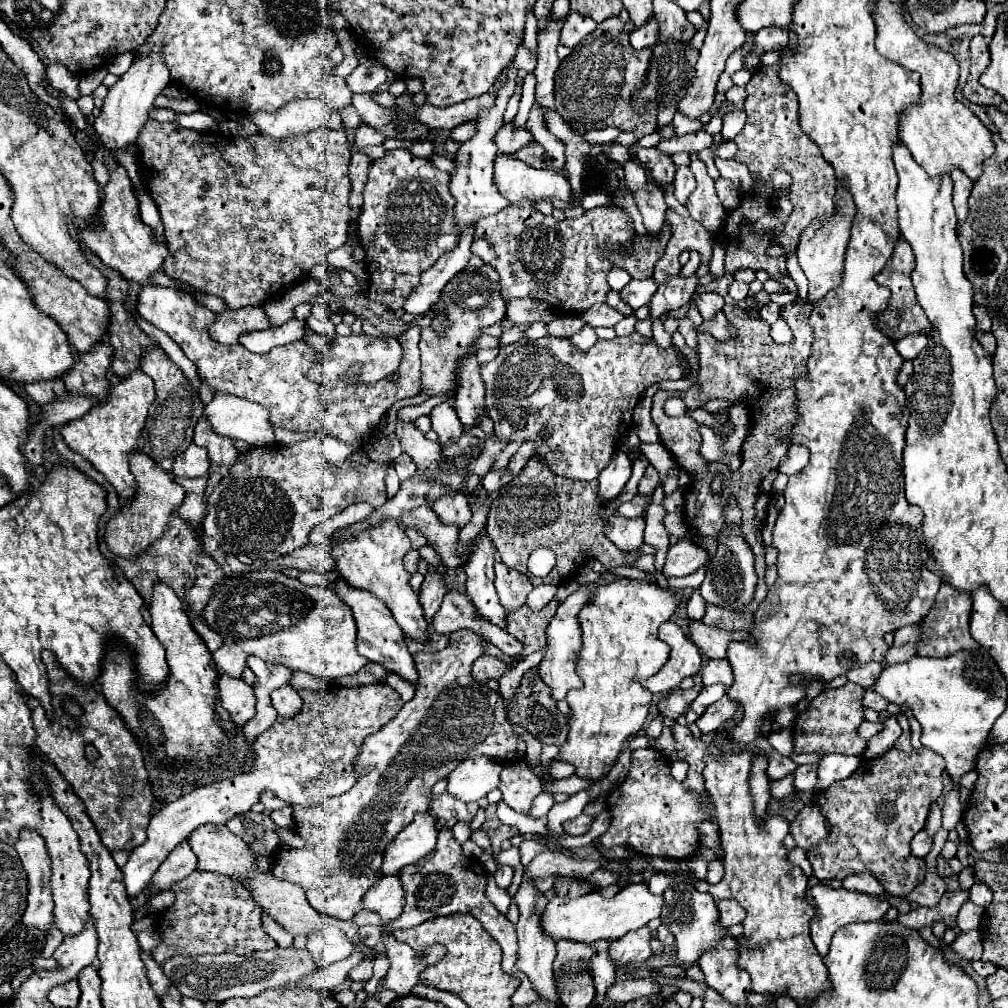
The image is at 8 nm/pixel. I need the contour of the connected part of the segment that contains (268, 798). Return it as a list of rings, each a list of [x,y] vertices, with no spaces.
[[[265,791],[265,793],[261,795],[261,803],[263,803],[267,809],[271,809],[271,811],[275,811],[275,809],[283,809],[283,807],[289,805],[289,803],[283,803],[279,797],[275,797],[275,795],[269,793],[269,791]]]

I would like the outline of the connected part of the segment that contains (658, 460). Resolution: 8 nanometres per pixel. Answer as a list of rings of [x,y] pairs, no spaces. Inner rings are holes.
[[[641,442],[640,450],[648,458],[650,464],[657,469],[660,483],[665,481],[665,477],[670,469],[677,467],[673,455],[659,442],[655,444]]]

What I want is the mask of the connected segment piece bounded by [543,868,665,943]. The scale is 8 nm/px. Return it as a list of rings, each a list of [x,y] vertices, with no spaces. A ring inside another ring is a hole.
[[[646,869],[641,883],[631,883],[621,889],[615,897],[605,899],[597,891],[567,899],[567,897],[553,897],[545,909],[545,933],[549,933],[555,941],[557,937],[569,937],[571,941],[603,941],[603,939],[617,939],[629,931],[645,927],[651,919],[661,917],[661,907],[665,903],[663,895],[655,895],[649,891],[648,881],[654,874],[653,869]]]

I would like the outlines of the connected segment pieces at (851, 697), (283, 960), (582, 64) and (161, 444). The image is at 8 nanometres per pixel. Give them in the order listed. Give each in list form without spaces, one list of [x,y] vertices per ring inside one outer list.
[[[847,683],[837,689],[827,689],[821,695],[817,695],[805,713],[799,713],[793,725],[795,733],[795,753],[817,753],[817,755],[829,755],[829,753],[843,753],[843,755],[861,755],[865,751],[867,741],[859,737],[857,729],[865,721],[865,709],[863,709],[863,695],[865,687]]]
[[[271,949],[271,951],[257,951],[249,955],[235,955],[235,953],[221,953],[221,955],[177,955],[163,961],[165,975],[173,981],[173,985],[185,997],[197,997],[201,1001],[227,1001],[231,997],[253,997],[269,987],[281,987],[299,981],[303,975],[311,973],[317,965],[311,959],[307,949]]]
[[[625,9],[619,13],[613,25],[615,29],[611,29],[611,19],[603,21],[593,33],[593,37],[603,43],[605,51],[591,51],[591,37],[585,37],[585,41],[581,41],[581,45],[577,45],[571,55],[559,63],[555,73],[555,109],[569,123],[569,127],[581,135],[589,129],[619,127],[635,133],[635,137],[641,139],[657,129],[657,109],[653,109],[653,113],[645,113],[645,117],[637,117],[629,109],[629,93],[641,85],[645,67],[649,67],[651,49],[645,47],[637,51],[631,47],[629,35],[635,25],[629,21]]]
[[[145,353],[145,361],[141,361],[141,371],[147,373],[155,381],[157,401],[153,403],[153,409],[149,409],[149,417],[145,421],[145,429],[141,433],[143,447],[141,451],[149,455],[161,469],[173,471],[173,459],[177,453],[183,453],[189,443],[193,443],[193,427],[197,419],[201,417],[201,399],[185,379],[185,375],[179,371],[179,367],[161,353]]]

